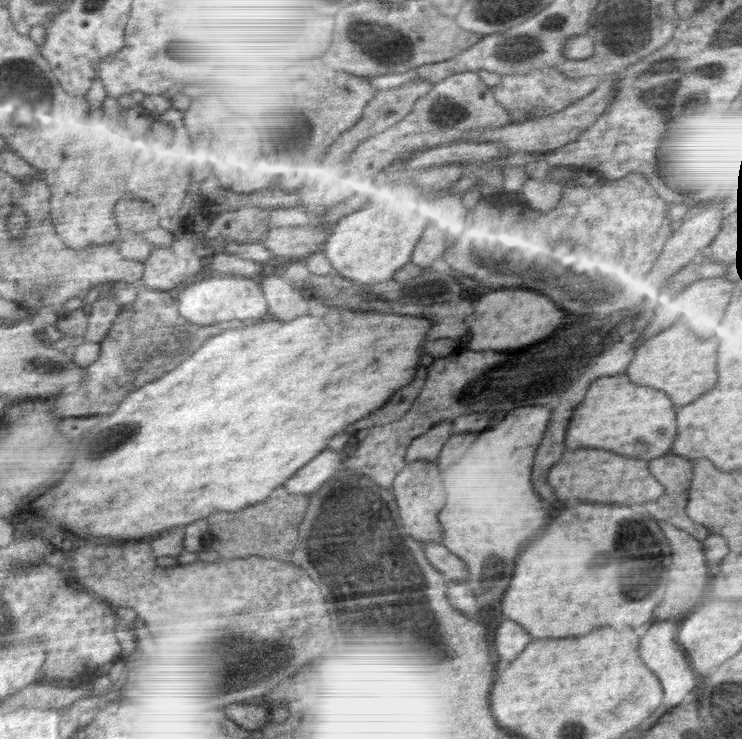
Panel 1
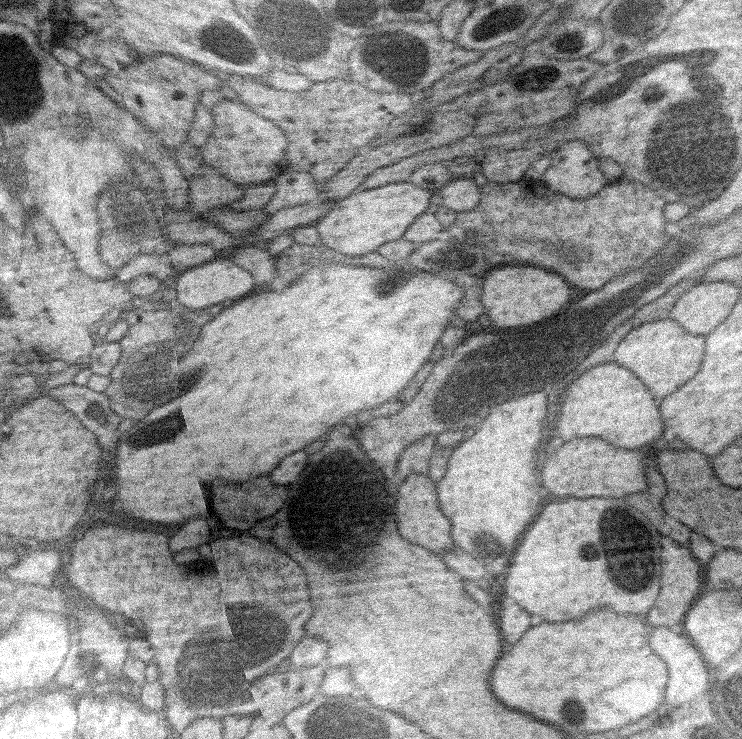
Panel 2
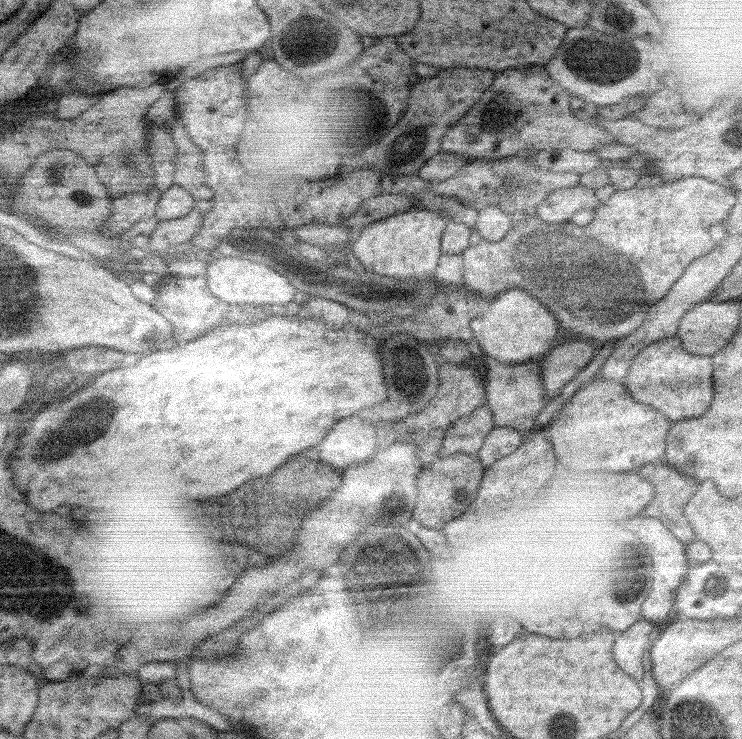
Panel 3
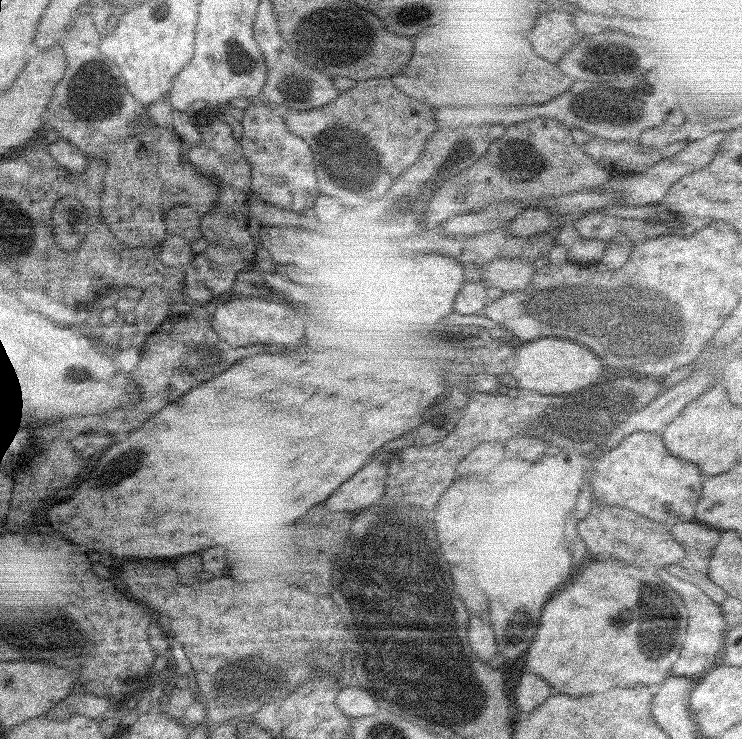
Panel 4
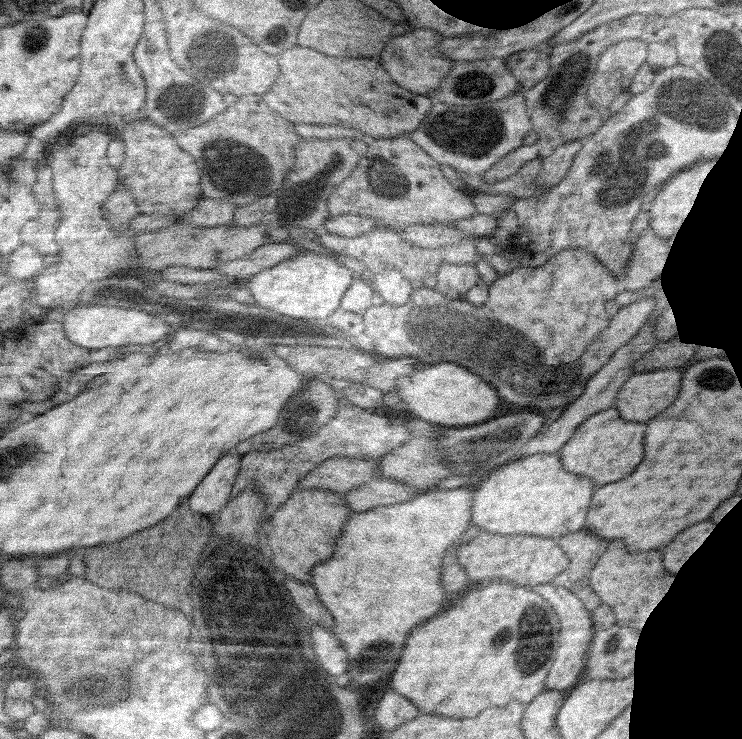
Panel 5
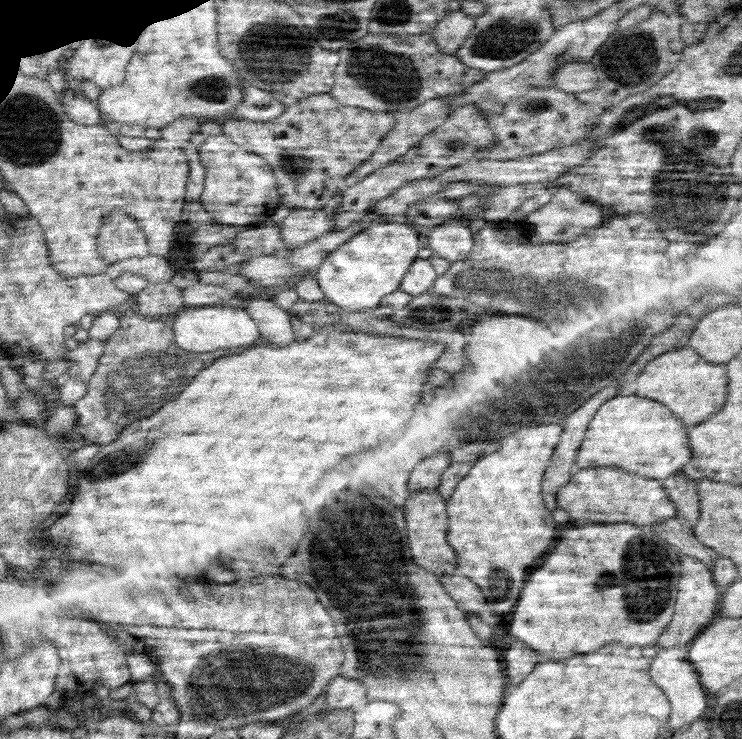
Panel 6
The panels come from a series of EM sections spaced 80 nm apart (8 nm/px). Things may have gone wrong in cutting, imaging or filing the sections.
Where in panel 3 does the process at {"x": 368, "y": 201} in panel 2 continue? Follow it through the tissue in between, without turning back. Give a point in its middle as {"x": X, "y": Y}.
{"x": 411, "y": 244}

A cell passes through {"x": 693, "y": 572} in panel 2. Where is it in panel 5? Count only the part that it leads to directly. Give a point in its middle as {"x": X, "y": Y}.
{"x": 577, "y": 636}

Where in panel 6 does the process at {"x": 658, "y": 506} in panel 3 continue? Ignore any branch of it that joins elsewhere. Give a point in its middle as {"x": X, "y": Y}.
{"x": 682, "y": 490}

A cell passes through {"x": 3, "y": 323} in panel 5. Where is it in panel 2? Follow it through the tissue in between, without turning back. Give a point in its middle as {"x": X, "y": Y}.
{"x": 105, "y": 356}

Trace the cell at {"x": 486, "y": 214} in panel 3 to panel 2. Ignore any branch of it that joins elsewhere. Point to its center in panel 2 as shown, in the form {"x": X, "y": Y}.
{"x": 461, "y": 195}

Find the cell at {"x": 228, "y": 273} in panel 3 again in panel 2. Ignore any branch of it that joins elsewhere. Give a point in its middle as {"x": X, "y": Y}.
{"x": 215, "y": 281}

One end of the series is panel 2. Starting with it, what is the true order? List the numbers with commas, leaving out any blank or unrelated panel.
2, 6, 1, 4, 5, 3

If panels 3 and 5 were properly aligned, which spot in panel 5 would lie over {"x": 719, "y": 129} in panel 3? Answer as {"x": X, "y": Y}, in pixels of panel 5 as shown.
{"x": 590, "y": 191}

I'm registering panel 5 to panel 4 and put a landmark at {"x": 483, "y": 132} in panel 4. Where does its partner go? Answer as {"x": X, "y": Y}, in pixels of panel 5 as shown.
{"x": 351, "y": 148}

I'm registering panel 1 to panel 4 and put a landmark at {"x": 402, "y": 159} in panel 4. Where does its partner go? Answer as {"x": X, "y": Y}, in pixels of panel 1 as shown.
{"x": 336, "y": 125}

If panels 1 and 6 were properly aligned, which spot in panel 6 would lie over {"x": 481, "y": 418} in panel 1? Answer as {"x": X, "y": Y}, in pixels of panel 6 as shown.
{"x": 486, "y": 439}

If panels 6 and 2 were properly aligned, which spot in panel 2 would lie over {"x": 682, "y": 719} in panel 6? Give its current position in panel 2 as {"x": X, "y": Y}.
{"x": 682, "y": 694}

